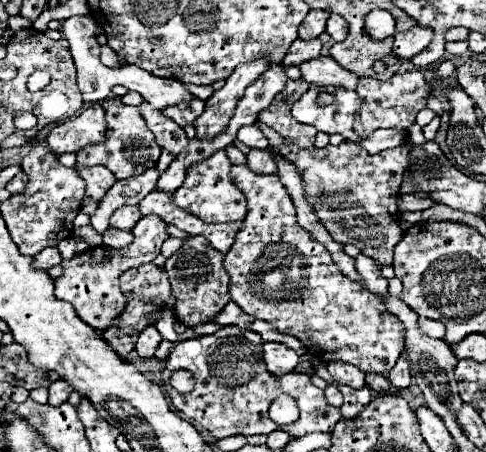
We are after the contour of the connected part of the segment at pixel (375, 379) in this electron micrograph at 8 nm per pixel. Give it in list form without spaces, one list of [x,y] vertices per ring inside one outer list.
[[[367,374],[367,386],[373,390],[373,392],[377,392],[377,394],[383,394],[383,392],[389,392],[389,388],[391,388],[391,382],[385,378],[385,376],[381,376],[381,374]]]

